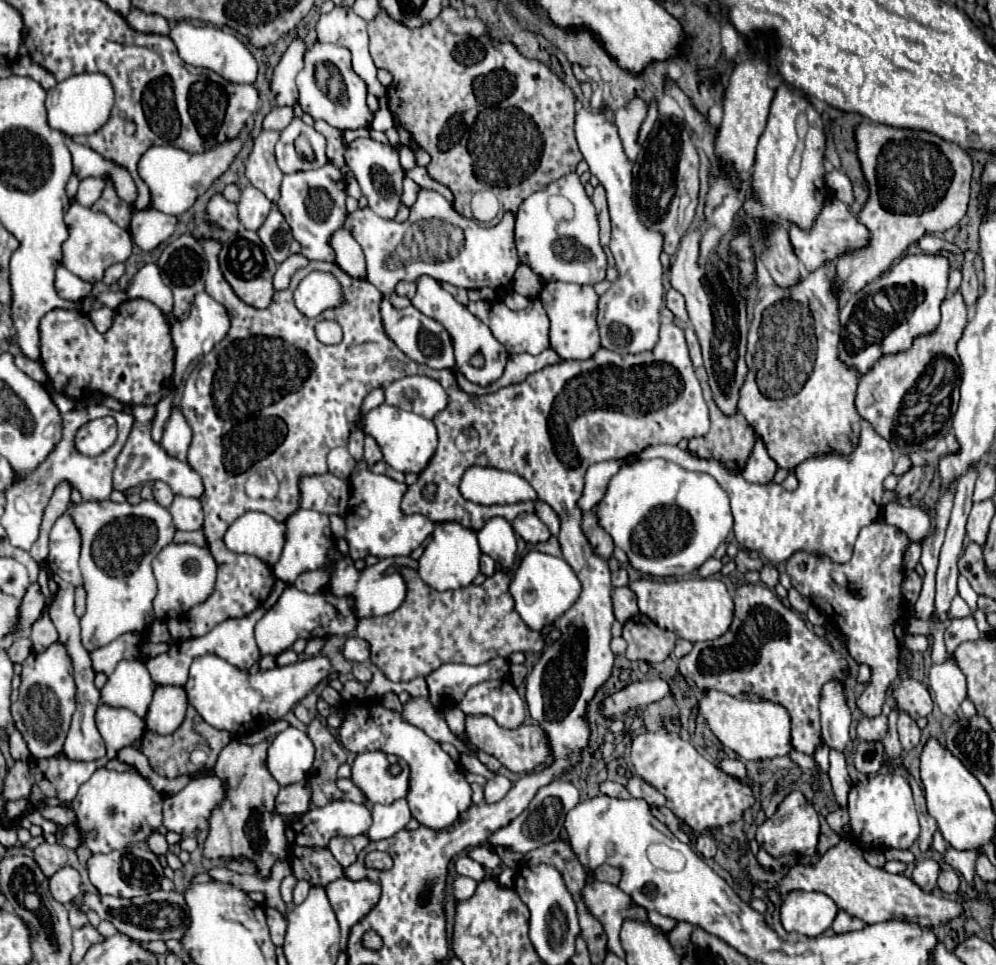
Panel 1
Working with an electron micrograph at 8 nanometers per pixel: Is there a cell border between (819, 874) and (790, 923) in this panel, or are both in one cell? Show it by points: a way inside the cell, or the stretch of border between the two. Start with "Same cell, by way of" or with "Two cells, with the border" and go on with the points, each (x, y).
Two cells, with the border (782, 895), (788, 894), (793, 890), (824, 892), (835, 901), (837, 908), (840, 909)

